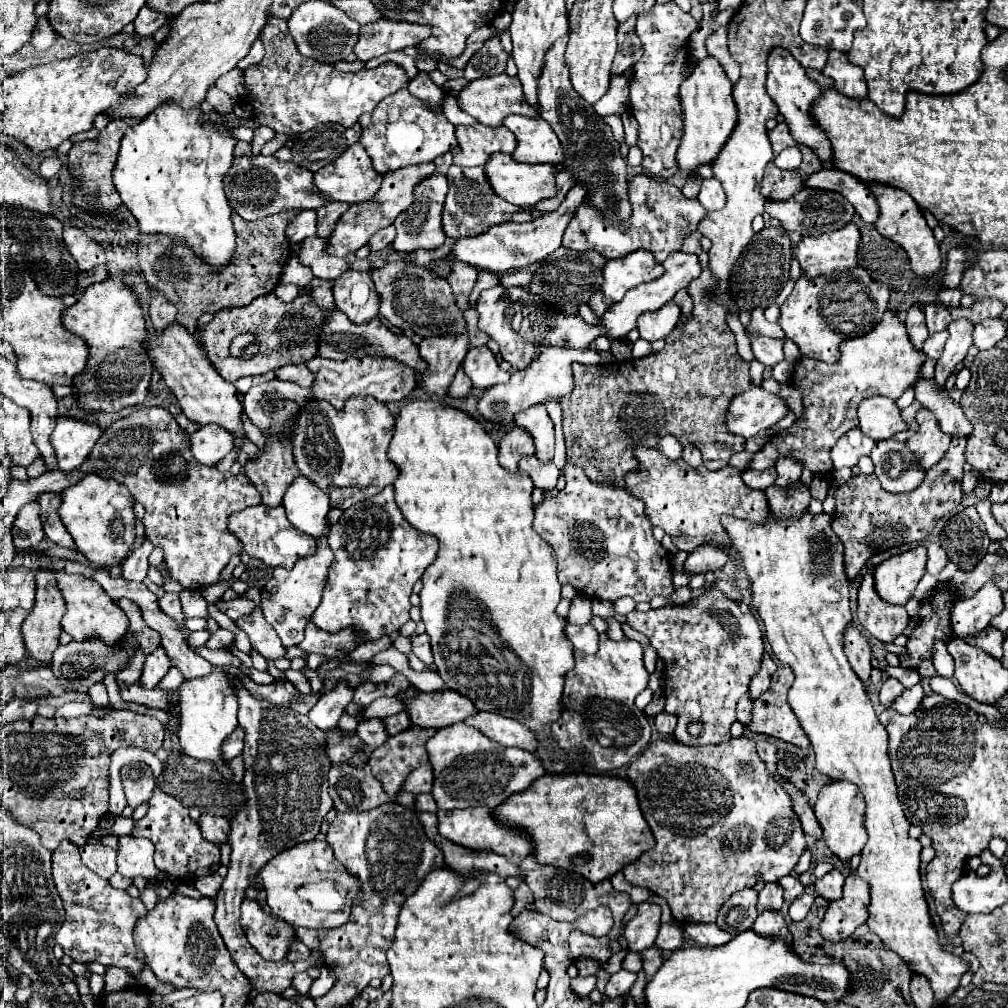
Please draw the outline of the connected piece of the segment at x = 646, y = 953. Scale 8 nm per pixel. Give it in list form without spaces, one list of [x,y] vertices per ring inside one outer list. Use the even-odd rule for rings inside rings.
[[[655,946],[639,952],[639,956],[641,956],[641,960],[643,960],[643,972],[645,972],[647,982],[649,982],[649,980],[655,976],[655,972],[659,970],[659,966],[661,966],[661,962],[663,962],[663,956],[661,956],[661,952],[659,952]]]

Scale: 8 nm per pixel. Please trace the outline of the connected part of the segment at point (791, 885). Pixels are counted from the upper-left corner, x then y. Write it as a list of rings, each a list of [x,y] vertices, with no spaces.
[[[789,876],[789,878],[781,878],[781,882],[779,882],[783,888],[785,888],[785,894],[783,894],[783,898],[785,898],[785,902],[787,904],[791,904],[797,896],[801,896],[803,894],[803,890],[805,890],[805,886],[799,882],[799,878],[795,878],[795,876]]]

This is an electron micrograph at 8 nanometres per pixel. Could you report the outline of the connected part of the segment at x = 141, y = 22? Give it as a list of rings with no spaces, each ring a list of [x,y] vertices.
[[[147,4],[139,10],[137,18],[133,20],[135,32],[141,34],[141,36],[151,36],[151,34],[155,34],[165,22],[167,22],[167,16],[161,14],[161,12],[155,12],[155,10],[149,8]]]

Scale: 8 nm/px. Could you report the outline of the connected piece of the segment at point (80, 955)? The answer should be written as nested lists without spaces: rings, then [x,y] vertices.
[[[67,840],[53,850],[53,882],[65,906],[65,920],[55,936],[65,954],[75,962],[99,962],[137,974],[145,964],[145,956],[133,942],[135,922],[147,912],[141,898],[131,898],[125,890],[117,890],[109,880],[99,878],[81,862],[79,846]]]

